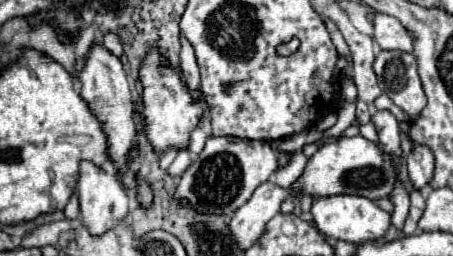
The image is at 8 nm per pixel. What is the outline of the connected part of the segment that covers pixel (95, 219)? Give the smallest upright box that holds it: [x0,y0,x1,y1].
[76,161,128,235]

